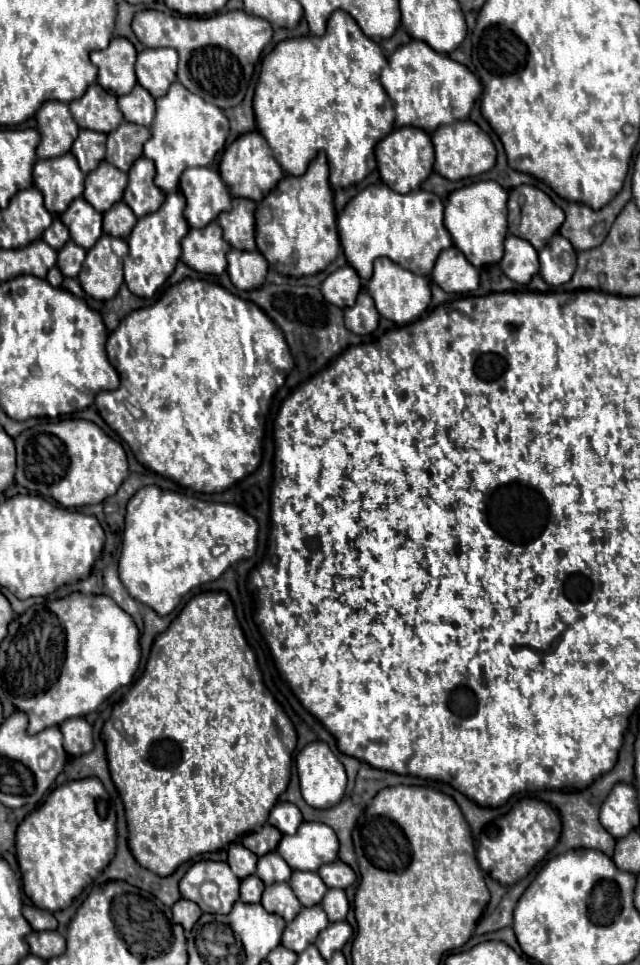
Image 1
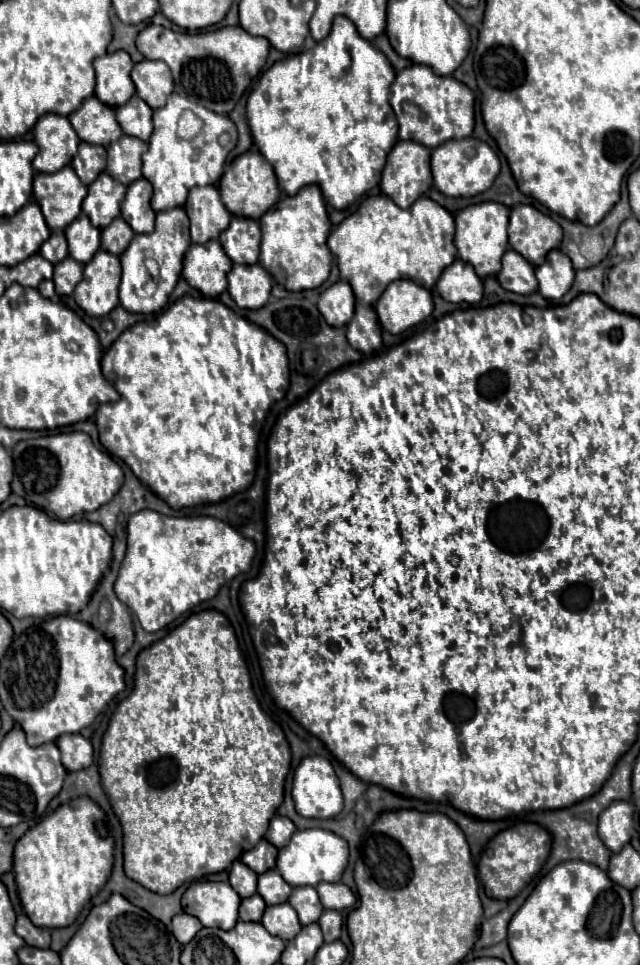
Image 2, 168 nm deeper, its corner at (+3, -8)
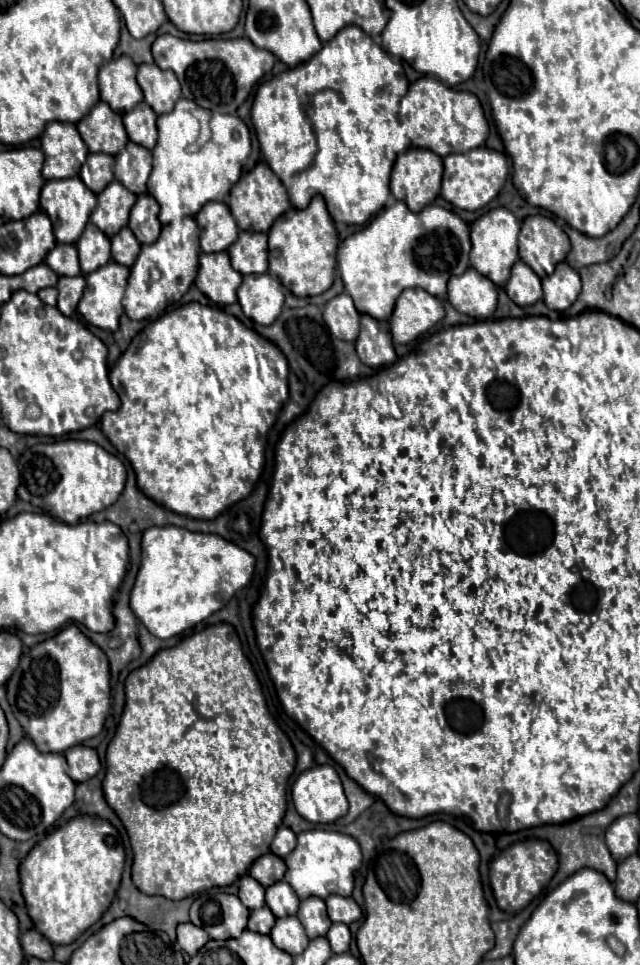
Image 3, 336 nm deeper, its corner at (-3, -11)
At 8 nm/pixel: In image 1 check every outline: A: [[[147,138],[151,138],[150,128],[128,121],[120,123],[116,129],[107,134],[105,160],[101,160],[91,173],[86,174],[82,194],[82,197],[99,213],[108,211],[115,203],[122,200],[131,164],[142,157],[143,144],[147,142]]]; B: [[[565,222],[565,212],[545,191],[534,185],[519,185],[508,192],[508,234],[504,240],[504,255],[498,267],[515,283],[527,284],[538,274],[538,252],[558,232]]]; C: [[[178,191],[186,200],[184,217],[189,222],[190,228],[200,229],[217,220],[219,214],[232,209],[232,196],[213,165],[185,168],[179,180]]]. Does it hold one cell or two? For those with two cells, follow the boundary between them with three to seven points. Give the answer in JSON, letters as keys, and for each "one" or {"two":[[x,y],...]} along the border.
{"A":{"two":[[105,160],[116,166],[127,172]]},"B":{"two":[[508,234],[514,234],[525,239],[537,252]]},"C":"one"}

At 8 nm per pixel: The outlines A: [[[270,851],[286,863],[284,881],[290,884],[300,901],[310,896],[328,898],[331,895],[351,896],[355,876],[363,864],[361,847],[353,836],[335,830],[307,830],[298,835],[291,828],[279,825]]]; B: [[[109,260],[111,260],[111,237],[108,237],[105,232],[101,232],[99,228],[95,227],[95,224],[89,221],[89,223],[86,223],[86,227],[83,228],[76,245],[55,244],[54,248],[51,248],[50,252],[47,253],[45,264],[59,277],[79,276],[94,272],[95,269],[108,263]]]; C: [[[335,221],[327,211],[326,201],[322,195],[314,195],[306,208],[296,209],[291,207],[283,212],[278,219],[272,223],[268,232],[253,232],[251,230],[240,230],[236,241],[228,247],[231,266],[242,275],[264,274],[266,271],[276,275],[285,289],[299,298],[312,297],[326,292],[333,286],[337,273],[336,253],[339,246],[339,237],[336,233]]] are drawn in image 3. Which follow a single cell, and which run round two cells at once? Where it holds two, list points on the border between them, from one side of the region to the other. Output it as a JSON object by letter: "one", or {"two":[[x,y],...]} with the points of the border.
{"A":{"two":[[297,835],[293,849],[283,859]]},"B":{"two":[[75,245],[78,263],[83,274]]},"C":{"two":[[267,233],[267,261],[269,270]]}}

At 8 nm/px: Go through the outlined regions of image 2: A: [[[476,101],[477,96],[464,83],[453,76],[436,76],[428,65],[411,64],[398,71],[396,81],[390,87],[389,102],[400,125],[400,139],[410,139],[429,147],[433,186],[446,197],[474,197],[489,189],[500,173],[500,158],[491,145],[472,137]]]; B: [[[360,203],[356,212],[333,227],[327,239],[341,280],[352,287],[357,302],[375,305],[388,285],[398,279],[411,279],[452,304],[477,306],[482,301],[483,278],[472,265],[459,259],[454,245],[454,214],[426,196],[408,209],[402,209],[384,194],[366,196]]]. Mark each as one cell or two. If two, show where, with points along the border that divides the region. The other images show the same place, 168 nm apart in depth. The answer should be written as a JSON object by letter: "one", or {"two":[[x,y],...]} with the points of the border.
{"A":{"two":[[471,136],[446,140],[430,149]]},"B":{"two":[[458,258],[439,275],[434,284],[434,290]]}}

